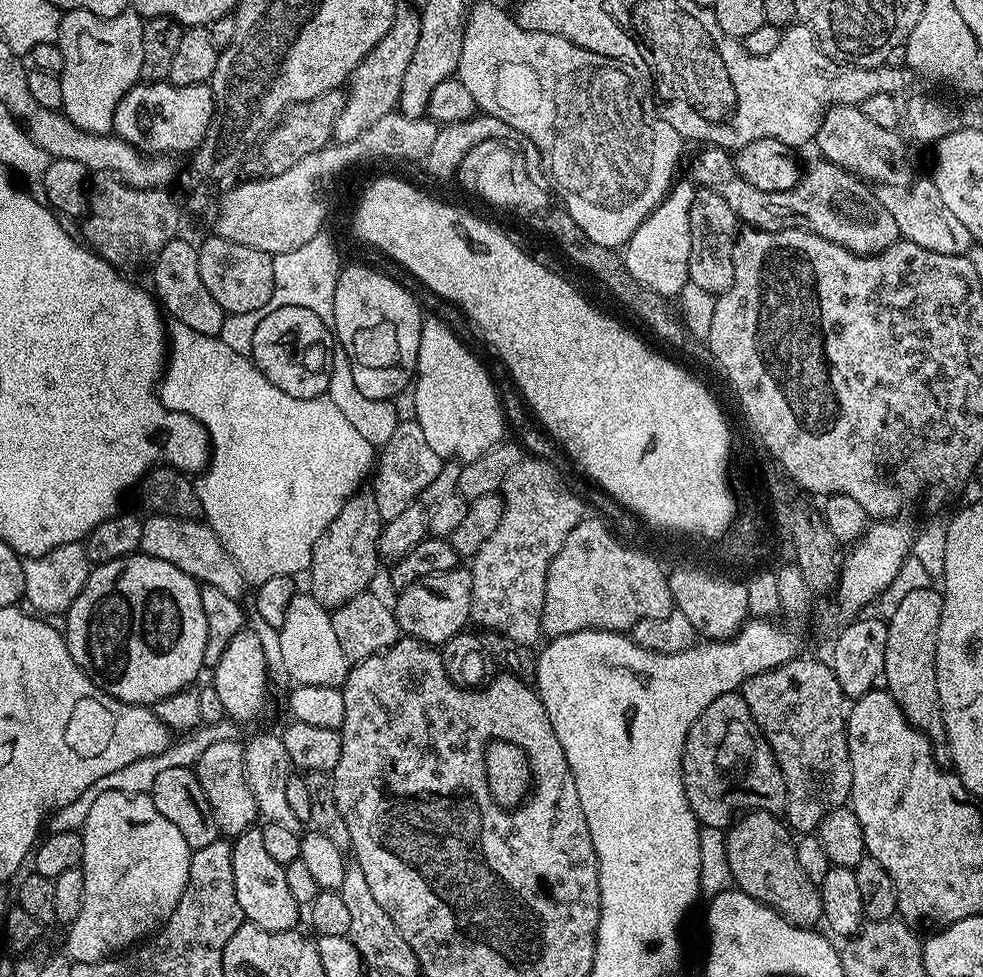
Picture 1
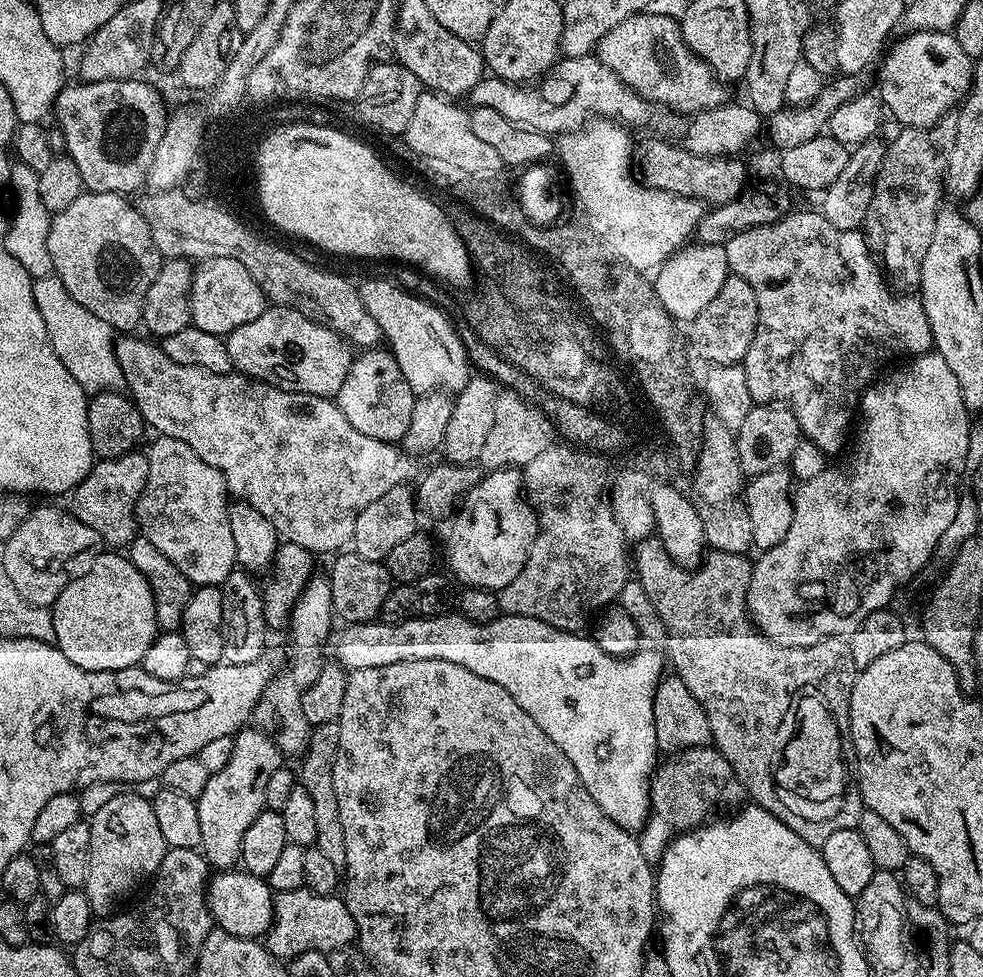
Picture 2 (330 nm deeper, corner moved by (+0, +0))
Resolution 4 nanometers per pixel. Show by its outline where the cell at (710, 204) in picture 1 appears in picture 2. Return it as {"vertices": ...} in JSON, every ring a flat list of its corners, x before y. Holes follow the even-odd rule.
{"vertices":[[729,274,726,278,726,282,724,283,724,289,720,291,718,294,718,298,713,298,712,301,706,305,706,310,702,310,702,314,698,314,694,319,690,321,687,325,688,328,688,344,687,347,690,349,692,347,692,352,696,356,701,356,704,360,709,360,707,363,709,365,715,366,718,364,740,364,744,359,744,355,746,354,746,350,750,350,750,342,754,338,754,334,756,333,756,323,758,322,758,298,754,298,754,290,750,290,750,282,746,282,740,276,734,276]]}

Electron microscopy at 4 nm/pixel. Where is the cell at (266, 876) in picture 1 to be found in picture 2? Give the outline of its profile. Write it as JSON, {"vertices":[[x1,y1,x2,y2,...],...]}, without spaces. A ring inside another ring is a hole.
{"vertices":[[245,726,232,741,230,762,222,770,211,773,206,790,195,800,198,806,198,822,202,829,199,849,209,865,216,870,235,869,240,864,242,838,250,830,250,822,265,811,266,782,274,770,282,767,280,747,255,726]]}

